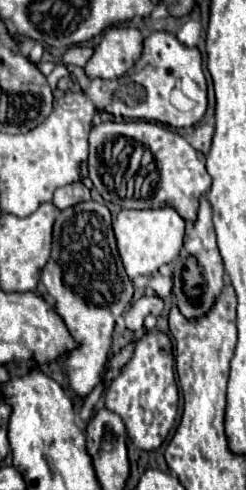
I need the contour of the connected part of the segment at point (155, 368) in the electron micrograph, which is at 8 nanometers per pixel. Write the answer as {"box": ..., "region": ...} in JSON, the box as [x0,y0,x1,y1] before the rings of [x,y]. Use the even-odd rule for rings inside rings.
{"box":[105,331,179,449],"region":[[[149,331],[141,339],[137,339],[137,347],[131,361],[125,365],[121,375],[111,381],[105,393],[105,407],[123,419],[129,439],[139,449],[157,449],[175,423],[179,391],[175,383],[173,365],[175,359],[171,339],[161,331]]]}

